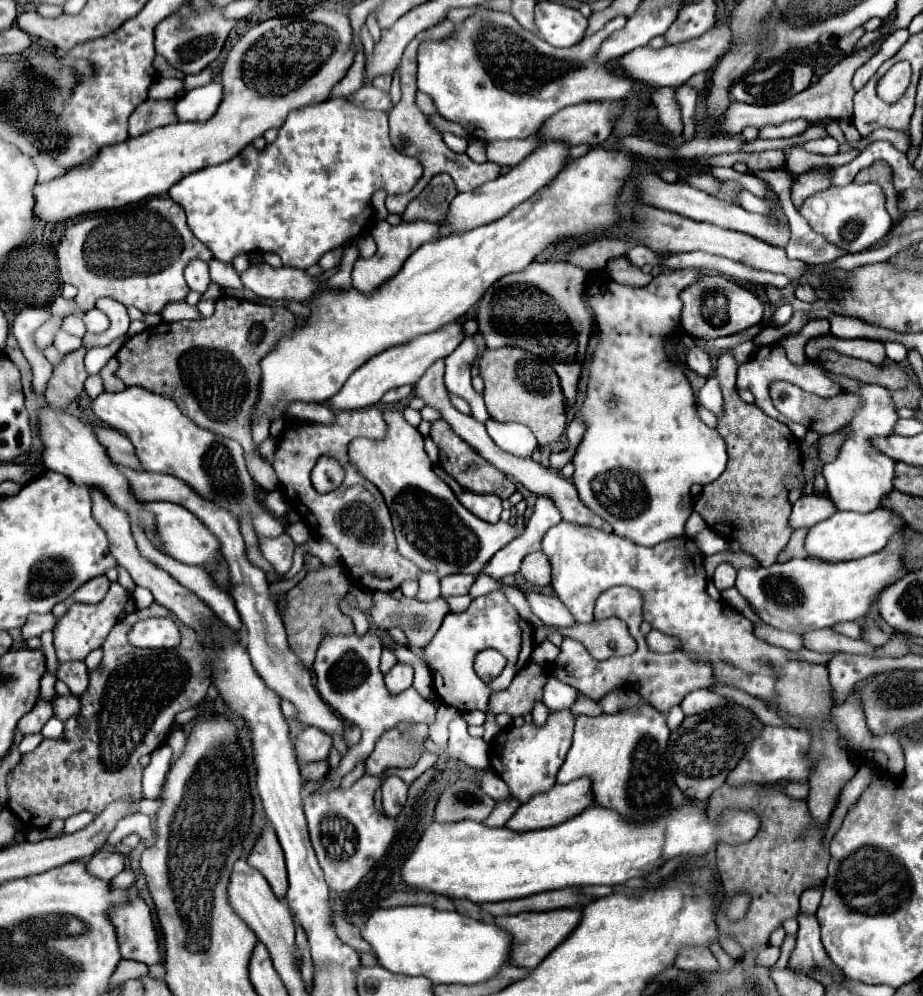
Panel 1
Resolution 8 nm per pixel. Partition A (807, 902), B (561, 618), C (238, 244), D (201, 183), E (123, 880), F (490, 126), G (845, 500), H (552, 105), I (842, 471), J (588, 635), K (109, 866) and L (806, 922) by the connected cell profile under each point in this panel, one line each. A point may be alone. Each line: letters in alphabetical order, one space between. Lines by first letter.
A
B
C D
E
F H
G I
J
K
L

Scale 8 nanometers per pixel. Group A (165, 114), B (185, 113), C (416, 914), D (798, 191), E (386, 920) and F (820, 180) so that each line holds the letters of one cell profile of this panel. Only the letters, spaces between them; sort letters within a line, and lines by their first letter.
A
B
C E
D F

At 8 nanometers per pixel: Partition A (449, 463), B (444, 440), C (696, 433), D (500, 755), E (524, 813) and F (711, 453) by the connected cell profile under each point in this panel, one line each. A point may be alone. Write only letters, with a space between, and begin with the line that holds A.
A B
C F
D
E

